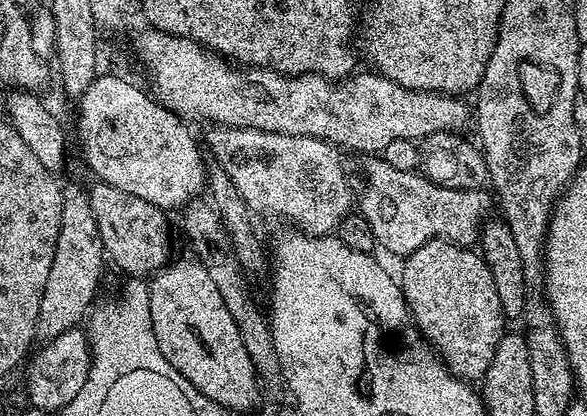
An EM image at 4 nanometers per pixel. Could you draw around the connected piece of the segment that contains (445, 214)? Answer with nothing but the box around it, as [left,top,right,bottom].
[360,157,492,257]

